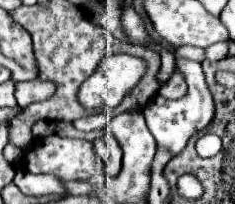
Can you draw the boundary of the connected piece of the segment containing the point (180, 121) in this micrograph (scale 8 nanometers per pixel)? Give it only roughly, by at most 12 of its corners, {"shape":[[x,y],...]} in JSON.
{"shape":[[178,59],[186,97],[144,109],[160,149],[176,157],[204,129],[214,103],[200,63]]}

